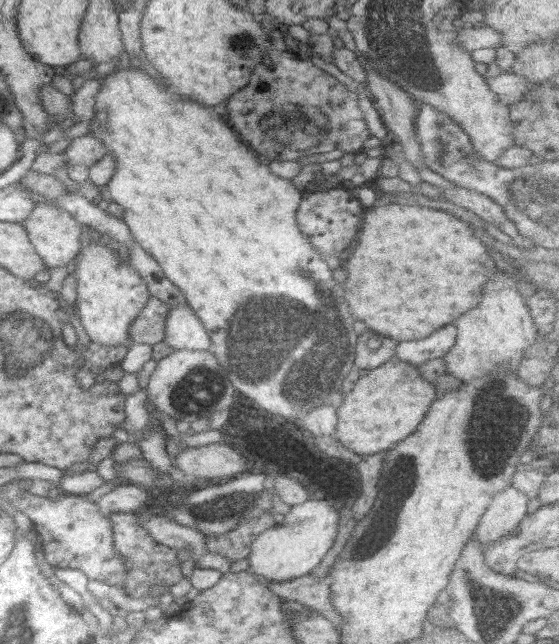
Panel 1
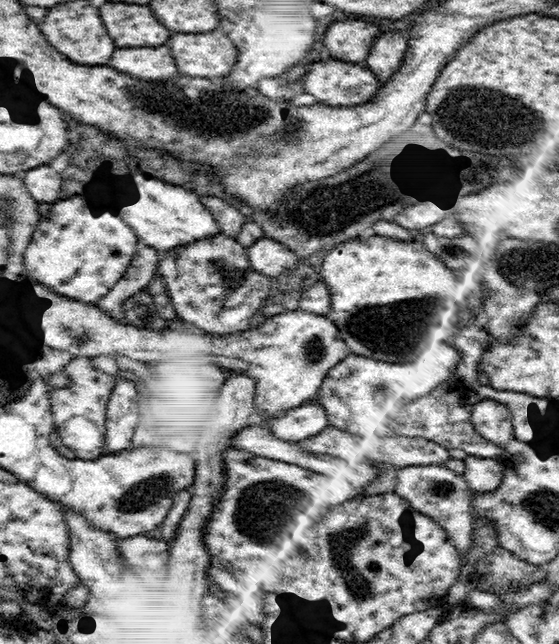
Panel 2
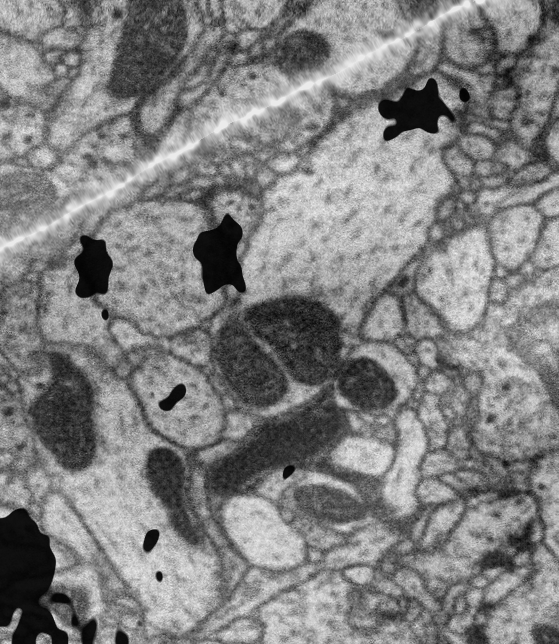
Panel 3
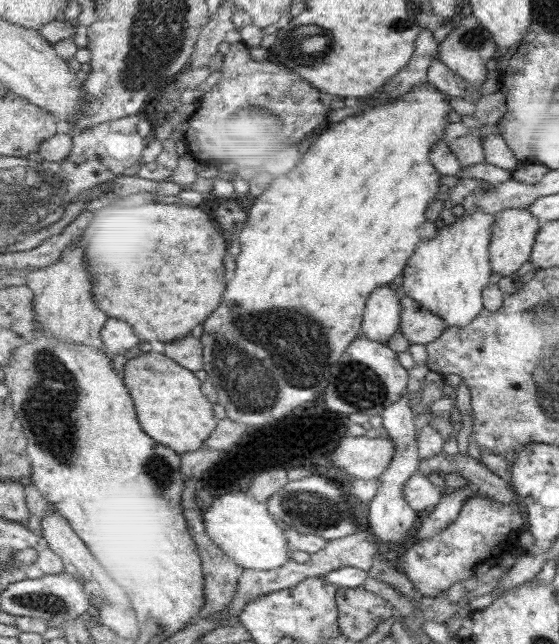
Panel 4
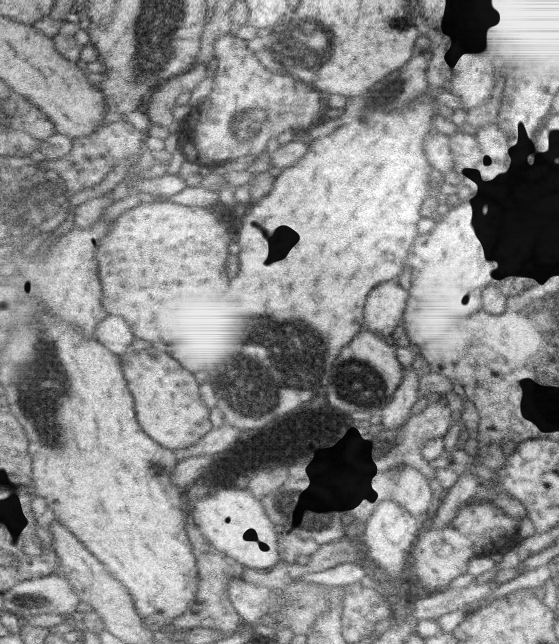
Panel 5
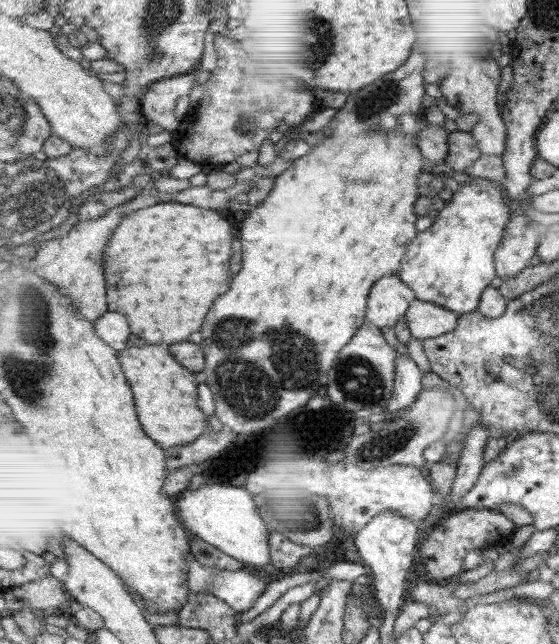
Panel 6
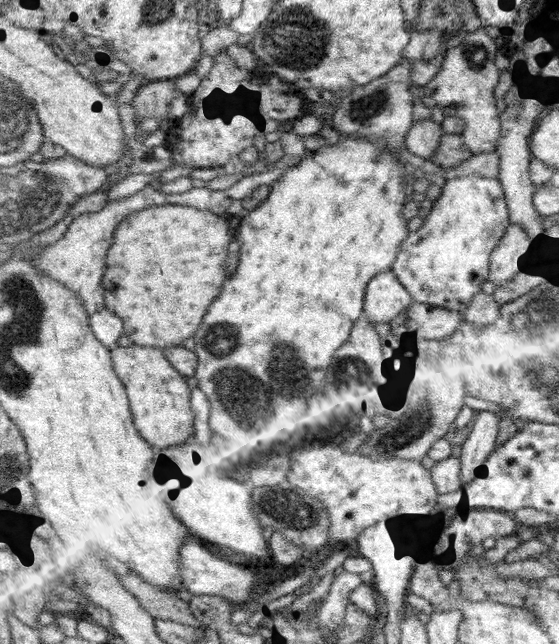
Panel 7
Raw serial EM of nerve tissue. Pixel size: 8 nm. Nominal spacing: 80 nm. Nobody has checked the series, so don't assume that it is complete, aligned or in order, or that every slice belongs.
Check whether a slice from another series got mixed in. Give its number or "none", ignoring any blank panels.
2

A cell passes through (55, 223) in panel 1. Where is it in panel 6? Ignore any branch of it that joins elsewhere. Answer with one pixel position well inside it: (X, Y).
(522, 238)

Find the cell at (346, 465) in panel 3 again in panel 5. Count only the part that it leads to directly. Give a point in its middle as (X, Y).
(378, 454)

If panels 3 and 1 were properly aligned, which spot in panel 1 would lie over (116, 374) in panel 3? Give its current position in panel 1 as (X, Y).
(449, 378)

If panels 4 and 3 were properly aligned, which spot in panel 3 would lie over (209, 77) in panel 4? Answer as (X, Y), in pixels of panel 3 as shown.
(202, 81)

